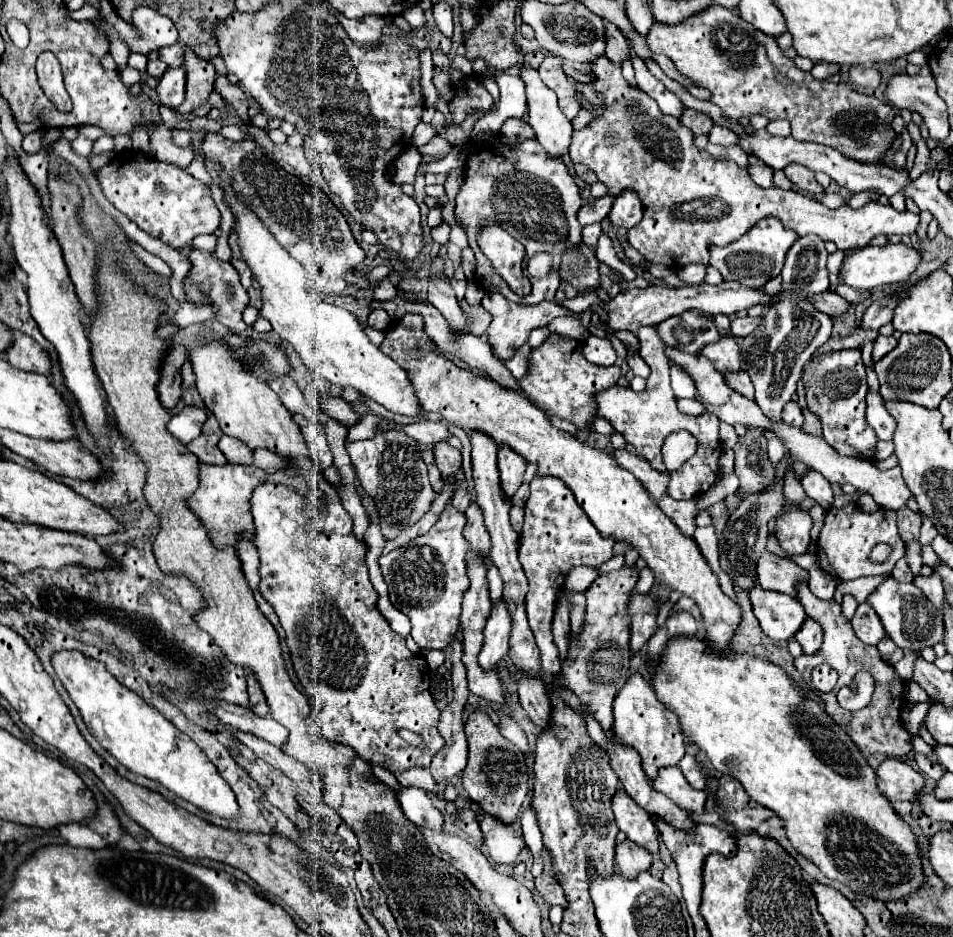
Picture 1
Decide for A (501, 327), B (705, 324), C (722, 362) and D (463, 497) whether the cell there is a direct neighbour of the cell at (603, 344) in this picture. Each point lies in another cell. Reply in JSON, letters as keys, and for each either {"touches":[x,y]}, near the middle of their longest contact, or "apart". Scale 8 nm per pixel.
{"A":{"touches":[597,336]},"B":"apart","C":"apart","D":"apart"}

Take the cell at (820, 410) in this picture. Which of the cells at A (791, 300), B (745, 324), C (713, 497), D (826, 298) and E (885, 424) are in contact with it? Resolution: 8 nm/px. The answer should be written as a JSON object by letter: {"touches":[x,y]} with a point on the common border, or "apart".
{"A":{"touches":[806,363]},"B":"apart","C":"apart","D":"apart","E":{"touches":[865,417]}}

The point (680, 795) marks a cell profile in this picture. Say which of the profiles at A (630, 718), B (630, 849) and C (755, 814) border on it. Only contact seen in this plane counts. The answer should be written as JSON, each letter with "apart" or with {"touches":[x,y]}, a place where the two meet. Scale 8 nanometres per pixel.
{"A":{"touches":[662,767]},"B":"apart","C":{"touches":[699,813]}}

